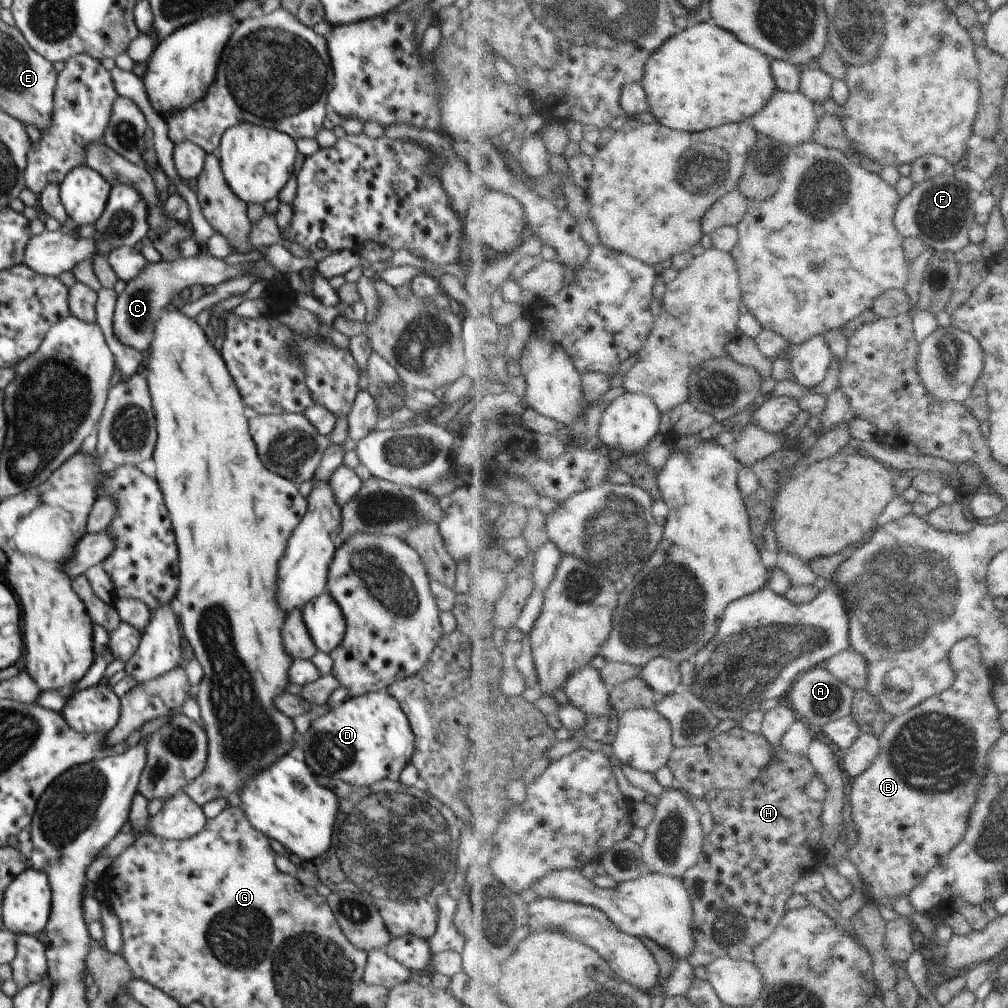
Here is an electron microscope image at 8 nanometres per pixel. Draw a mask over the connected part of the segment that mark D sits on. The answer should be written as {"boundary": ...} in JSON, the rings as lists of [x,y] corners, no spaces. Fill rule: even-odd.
{"boundary":[[[387,691],[345,699],[330,712],[314,718],[302,735],[305,763],[315,775],[331,782],[369,787],[388,777],[399,777],[414,754],[414,733],[398,700]]]}

